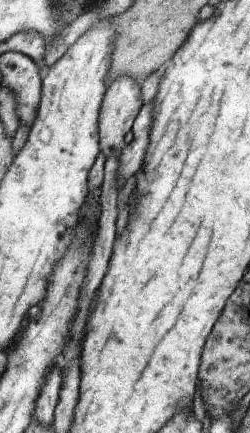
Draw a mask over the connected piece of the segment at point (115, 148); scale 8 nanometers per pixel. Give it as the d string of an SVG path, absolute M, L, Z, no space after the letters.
M118 78L108 86L98 116L98 140L106 158L121 154L127 145L124 138L133 128L142 107L141 85L132 78Z

